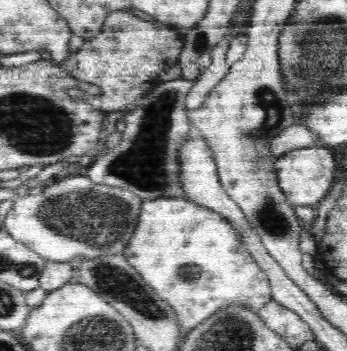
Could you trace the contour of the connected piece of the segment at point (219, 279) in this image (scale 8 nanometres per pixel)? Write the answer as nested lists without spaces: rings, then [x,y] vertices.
[[[156,198],[143,200],[141,212],[136,222],[123,255],[138,270],[138,274],[156,290],[159,298],[168,306],[172,306],[178,314],[180,326],[190,331],[195,325],[218,313],[224,306],[243,304],[259,312],[266,302],[270,301],[271,284],[260,265],[246,251],[241,235],[235,230],[226,217],[180,198]]]

